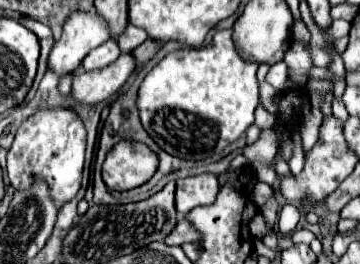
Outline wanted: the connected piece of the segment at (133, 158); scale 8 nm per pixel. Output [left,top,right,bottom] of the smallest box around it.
[103,142,157,190]

